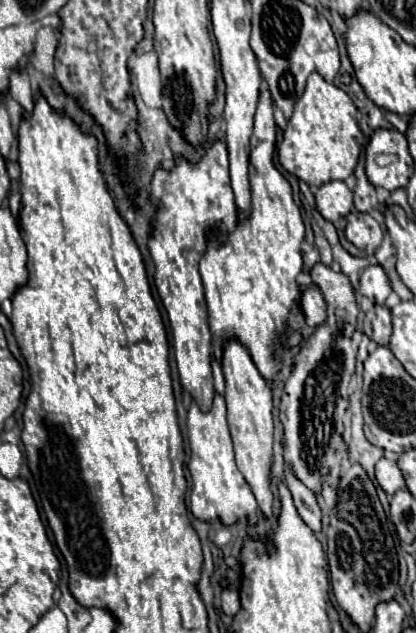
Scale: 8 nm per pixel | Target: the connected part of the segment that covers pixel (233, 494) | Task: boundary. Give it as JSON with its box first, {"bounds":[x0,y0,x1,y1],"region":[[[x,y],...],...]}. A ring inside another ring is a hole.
{"bounds":[187,392,257,524],"region":[[[215,392],[213,406],[209,412],[201,412],[199,406],[191,402],[187,412],[187,434],[189,434],[189,446],[191,446],[191,458],[187,468],[193,480],[191,512],[205,522],[219,518],[223,524],[235,524],[239,520],[257,524],[257,500],[251,488],[247,488],[243,474],[235,466],[233,444],[227,428],[225,404],[221,394]]]}

